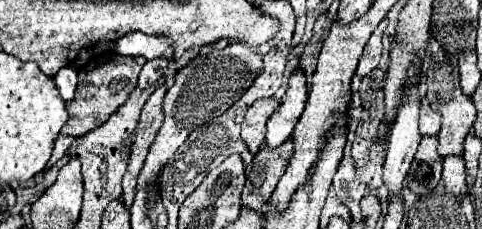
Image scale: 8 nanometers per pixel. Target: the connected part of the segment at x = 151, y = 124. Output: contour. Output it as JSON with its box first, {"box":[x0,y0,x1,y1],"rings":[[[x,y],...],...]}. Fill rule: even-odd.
{"box":[122,84,168,208],"rings":[[[162,84],[154,90],[154,94],[148,98],[148,102],[142,108],[140,120],[138,120],[138,128],[136,128],[136,136],[134,136],[134,144],[132,144],[132,152],[130,152],[130,160],[128,160],[128,170],[124,174],[122,186],[124,186],[124,194],[122,194],[122,202],[130,208],[134,202],[134,194],[136,194],[136,184],[138,184],[138,174],[142,170],[142,164],[146,160],[146,154],[164,122],[164,112],[162,112],[162,104],[164,104],[164,96],[168,92],[168,86]]]}

